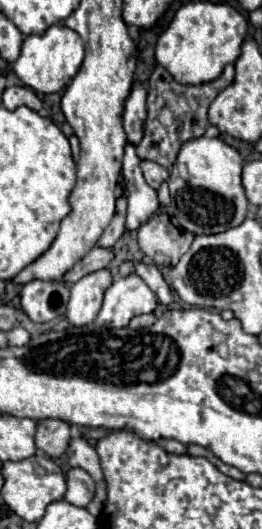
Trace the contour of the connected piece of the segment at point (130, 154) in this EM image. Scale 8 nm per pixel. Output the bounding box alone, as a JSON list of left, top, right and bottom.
[123,144,159,230]

